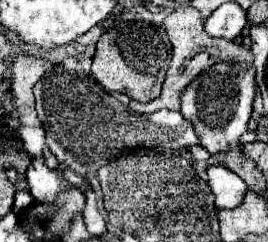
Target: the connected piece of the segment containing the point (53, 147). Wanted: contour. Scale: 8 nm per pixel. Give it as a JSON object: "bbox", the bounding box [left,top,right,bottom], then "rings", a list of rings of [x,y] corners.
{"bbox":[33,59,197,195],"rings":[[[65,59],[61,63],[57,63],[33,87],[33,93],[35,93],[39,119],[43,121],[43,127],[47,133],[47,149],[57,157],[59,169],[71,169],[73,173],[77,173],[83,179],[83,183],[77,187],[77,189],[81,189],[81,193],[85,193],[85,195],[89,193],[89,183],[97,179],[97,169],[101,169],[109,161],[115,161],[117,151],[125,153],[131,147],[149,147],[149,149],[161,147],[161,151],[165,151],[165,149],[179,151],[179,149],[185,149],[185,147],[197,143],[197,135],[193,131],[193,125],[187,119],[183,119],[179,111],[161,109],[153,115],[133,113],[121,101],[117,101],[113,95],[103,93],[103,89],[91,77],[77,73],[75,67],[77,67],[77,59]]]}

